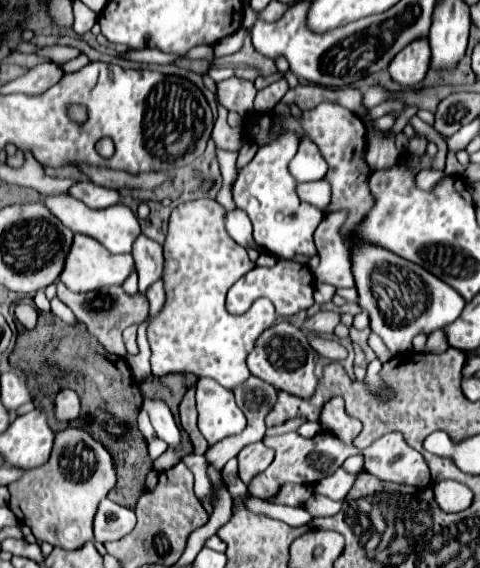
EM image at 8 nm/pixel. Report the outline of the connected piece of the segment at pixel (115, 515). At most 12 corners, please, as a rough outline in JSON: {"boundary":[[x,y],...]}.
{"boundary":[[105,498],[95,514],[97,542],[131,534],[133,510]]}

